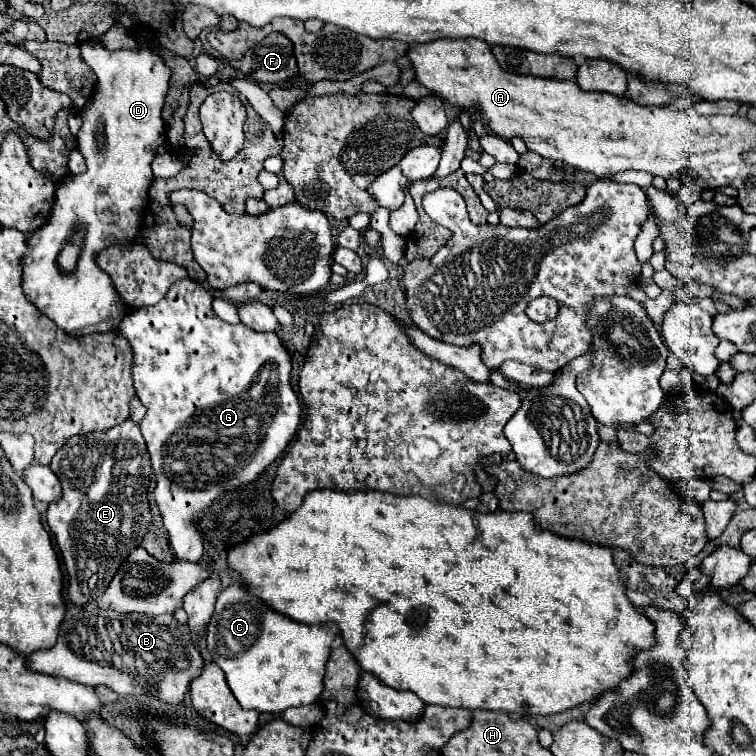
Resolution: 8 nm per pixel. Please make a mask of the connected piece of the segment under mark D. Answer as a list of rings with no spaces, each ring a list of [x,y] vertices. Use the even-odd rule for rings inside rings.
[[[141,37],[137,41],[143,47],[139,51],[107,51],[95,41],[79,45],[83,63],[97,75],[97,89],[81,111],[83,125],[77,135],[77,147],[85,157],[87,169],[81,175],[69,175],[57,185],[49,221],[27,235],[23,293],[69,335],[85,335],[91,327],[113,331],[127,315],[127,305],[95,259],[107,247],[135,243],[153,181],[151,161],[157,155],[159,143],[165,143],[161,111],[171,77],[171,69],[149,47],[149,41]],[[73,239],[79,239],[81,253],[75,269],[63,271],[57,257]]]

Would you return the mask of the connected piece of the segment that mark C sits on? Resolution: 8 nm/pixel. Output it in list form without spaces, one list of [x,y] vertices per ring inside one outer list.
[[[241,583],[221,591],[215,615],[207,625],[207,649],[223,669],[227,683],[243,709],[261,713],[283,713],[289,707],[317,703],[323,691],[325,663],[331,643],[339,635],[337,623],[303,625],[283,617],[265,601],[251,595]]]

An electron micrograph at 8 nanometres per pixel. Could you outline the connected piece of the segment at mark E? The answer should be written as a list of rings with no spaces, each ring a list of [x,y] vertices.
[[[131,419],[107,431],[93,431],[89,435],[71,437],[51,459],[51,471],[57,475],[63,487],[59,501],[51,503],[47,509],[47,525],[53,531],[65,569],[69,577],[69,599],[75,605],[87,605],[91,599],[101,595],[111,583],[115,571],[125,561],[125,557],[141,545],[141,539],[149,531],[151,511],[149,511],[149,481],[151,481],[151,461],[147,455],[145,439],[139,425]]]

